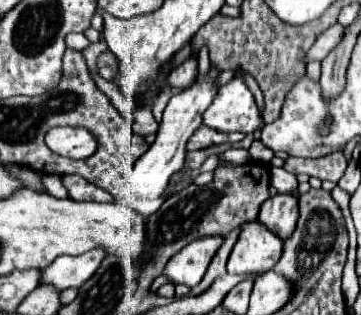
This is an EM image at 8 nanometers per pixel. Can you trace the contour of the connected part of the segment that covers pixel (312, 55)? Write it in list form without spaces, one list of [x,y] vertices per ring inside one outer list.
[[[334,25],[330,29],[326,29],[314,43],[314,47],[306,53],[306,61],[304,63],[310,63],[310,61],[322,61],[336,45],[338,41],[342,39],[342,31],[344,27],[342,25]]]

